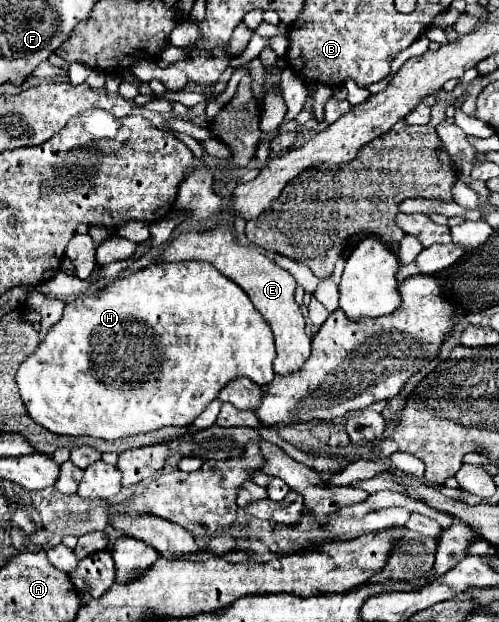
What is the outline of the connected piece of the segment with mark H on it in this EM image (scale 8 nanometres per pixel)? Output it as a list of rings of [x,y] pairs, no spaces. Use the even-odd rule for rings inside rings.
[[[152,262],[146,268],[140,268],[132,272],[126,278],[116,278],[106,284],[106,288],[98,294],[82,294],[70,304],[66,304],[62,318],[48,330],[46,338],[38,344],[38,348],[20,364],[16,372],[16,382],[20,388],[20,396],[26,404],[26,410],[34,422],[40,426],[48,428],[50,432],[56,434],[70,434],[70,436],[94,436],[102,440],[116,440],[132,434],[142,434],[142,432],[152,432],[160,430],[164,426],[188,426],[200,412],[216,398],[218,390],[234,380],[236,376],[246,376],[256,384],[268,384],[274,378],[272,362],[274,362],[276,350],[274,350],[274,340],[272,332],[266,324],[266,320],[260,316],[260,312],[254,308],[250,298],[238,284],[234,284],[230,278],[222,276],[210,262],[162,262],[156,264]]]

